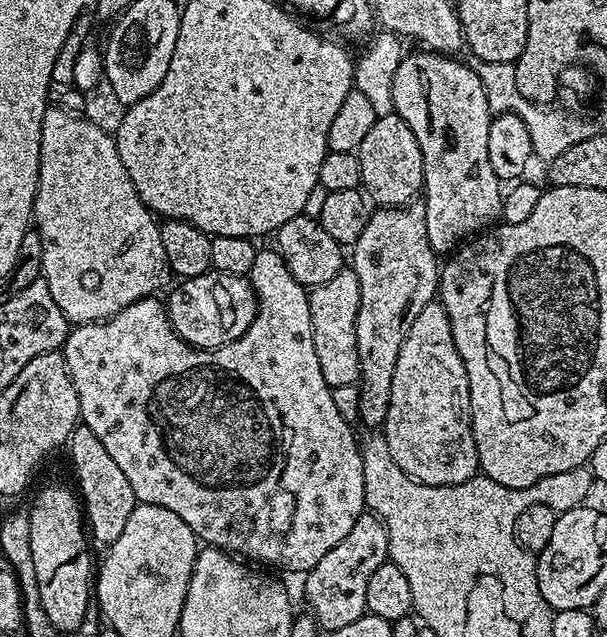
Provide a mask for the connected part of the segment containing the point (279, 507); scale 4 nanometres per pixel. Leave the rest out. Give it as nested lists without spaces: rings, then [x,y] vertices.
[[[270,248],[270,250],[259,249],[256,264],[252,264],[248,277],[254,285],[254,293],[258,296],[258,315],[256,320],[252,320],[248,332],[244,332],[244,336],[232,340],[232,344],[224,344],[215,350],[195,350],[170,327],[170,318],[166,315],[165,305],[161,301],[158,303],[159,299],[157,297],[151,296],[141,298],[136,304],[128,304],[128,308],[124,308],[119,314],[107,318],[104,322],[89,322],[83,326],[74,326],[70,333],[66,335],[66,345],[62,347],[60,353],[66,358],[66,367],[70,373],[72,384],[76,388],[81,425],[92,428],[92,432],[96,432],[96,440],[100,440],[100,444],[104,444],[104,449],[111,454],[112,460],[116,460],[120,472],[124,472],[124,476],[128,476],[128,484],[132,484],[132,492],[138,502],[156,504],[160,508],[168,508],[168,512],[176,512],[176,516],[180,516],[180,520],[184,520],[184,524],[188,524],[188,528],[192,528],[192,532],[197,534],[206,546],[217,546],[220,550],[227,551],[235,556],[241,556],[246,560],[253,560],[255,563],[267,562],[270,566],[283,566],[286,570],[309,572],[320,560],[324,560],[324,556],[328,556],[328,552],[332,552],[332,548],[336,548],[336,544],[340,544],[340,540],[344,540],[344,536],[348,536],[348,532],[352,532],[352,524],[356,524],[356,520],[366,510],[362,448],[359,439],[357,437],[354,439],[353,428],[346,423],[349,422],[347,415],[342,414],[340,408],[336,408],[336,400],[332,400],[332,388],[324,380],[324,372],[320,372],[320,359],[316,356],[316,340],[312,340],[312,312],[310,311],[310,296],[307,287],[298,283],[286,261],[278,255],[277,249],[274,248]]]

